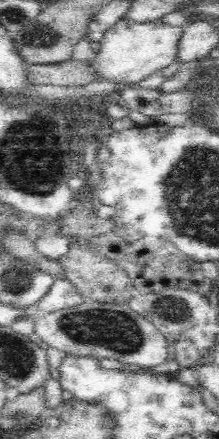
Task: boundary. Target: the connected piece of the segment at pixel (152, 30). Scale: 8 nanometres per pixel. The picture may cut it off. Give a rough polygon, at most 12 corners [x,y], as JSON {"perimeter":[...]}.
{"perimeter":[[120,19],[88,59],[119,90],[176,62],[181,27]]}

